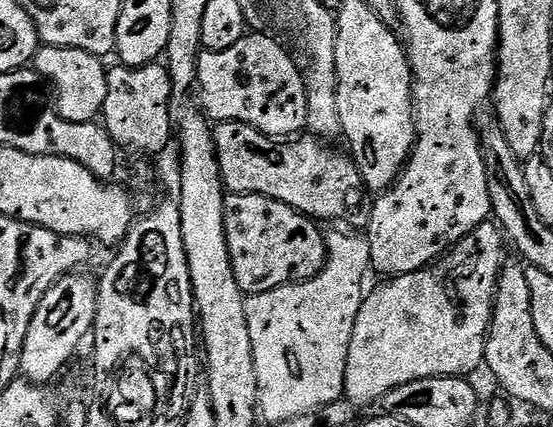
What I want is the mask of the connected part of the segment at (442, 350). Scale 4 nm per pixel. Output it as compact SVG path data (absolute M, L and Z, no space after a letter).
M486 221L480 223L467 237L460 239L436 263L424 267L422 271L386 278L384 281L381 281L381 284L374 291L370 290L363 302L361 302L359 317L355 317L355 333L351 333L351 345L347 353L347 369L345 370L344 398L348 399L350 403L364 405L364 403L373 403L376 399L377 402L384 400L387 393L391 393L399 385L407 385L411 381L430 379L440 375L472 376L472 371L477 366L481 367L485 362L485 340L488 337L489 323L492 321L493 304L497 296L497 282L500 281L502 268L507 263L505 247L507 248L507 239L501 228L497 226L496 222Z

